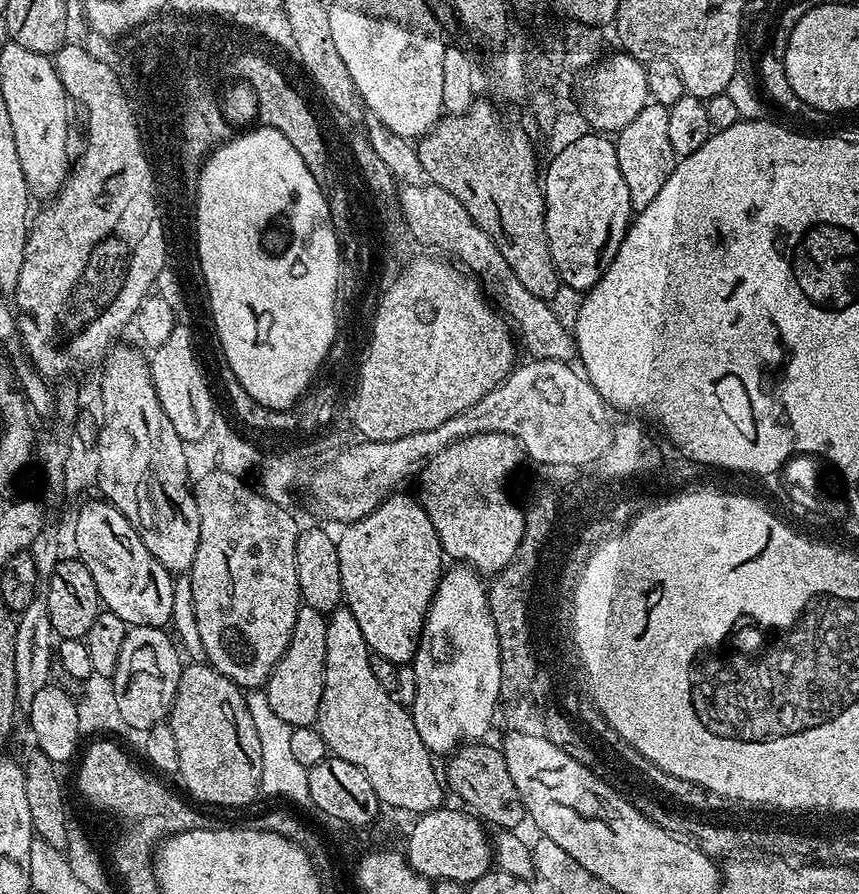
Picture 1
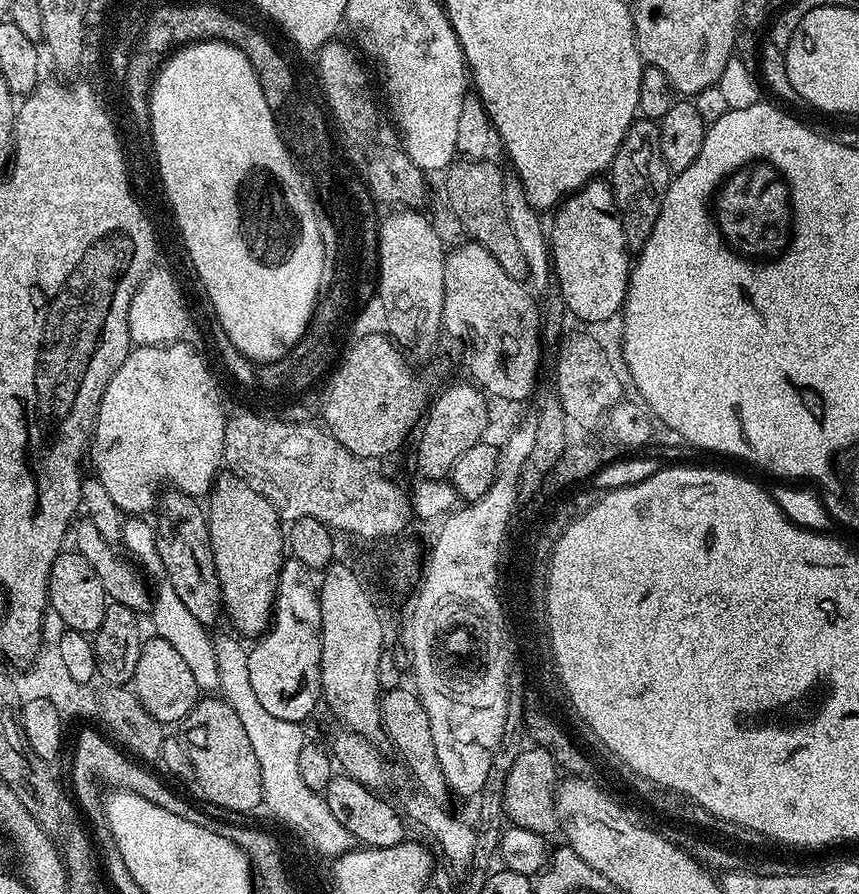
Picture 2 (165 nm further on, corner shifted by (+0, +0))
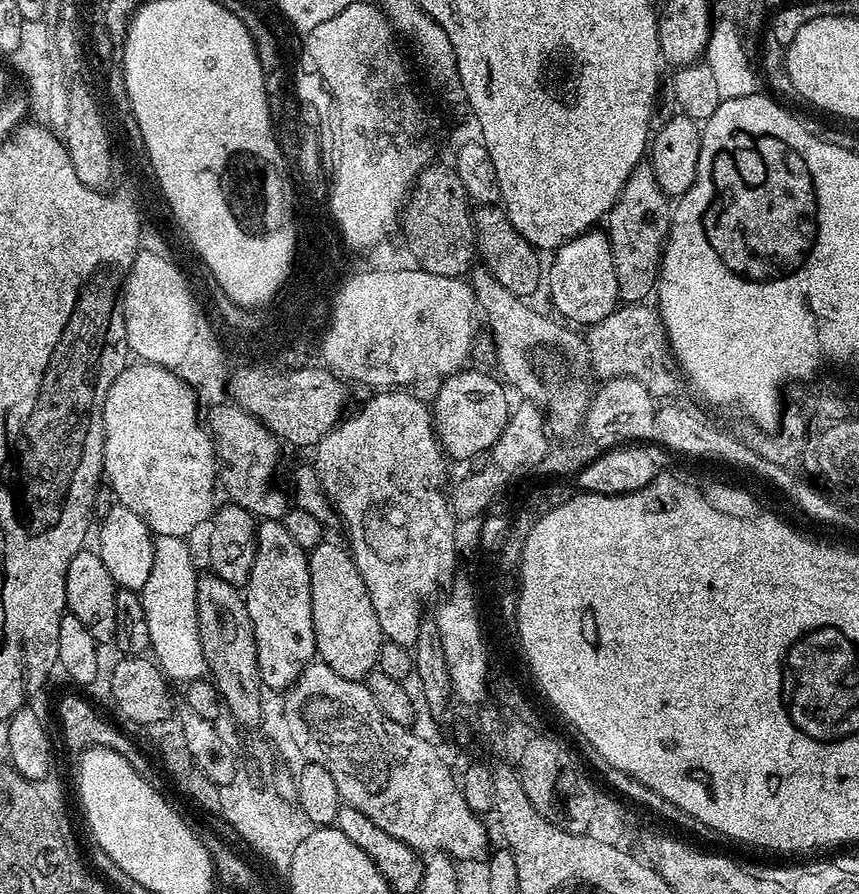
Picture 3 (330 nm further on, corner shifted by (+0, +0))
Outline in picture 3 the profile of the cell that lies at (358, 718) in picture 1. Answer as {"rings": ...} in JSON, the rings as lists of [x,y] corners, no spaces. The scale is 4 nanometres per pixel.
{"rings":[[[325,542],[311,549],[308,552],[308,565],[310,566],[310,598],[314,618],[316,656],[336,674],[346,679],[363,681],[368,673],[377,667],[376,659],[382,643],[378,614],[374,614],[374,602],[370,602],[366,582],[362,582],[362,574],[358,574],[358,566],[343,543]]]}

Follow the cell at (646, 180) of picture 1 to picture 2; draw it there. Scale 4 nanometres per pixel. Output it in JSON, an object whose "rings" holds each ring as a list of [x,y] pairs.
{"rings":[[[643,118],[633,120],[610,169],[612,193],[622,218],[629,253],[638,254],[646,246],[646,238],[650,238],[650,230],[654,230],[654,222],[658,222],[658,210],[662,210],[669,179],[666,158],[662,158],[659,123]]]}

